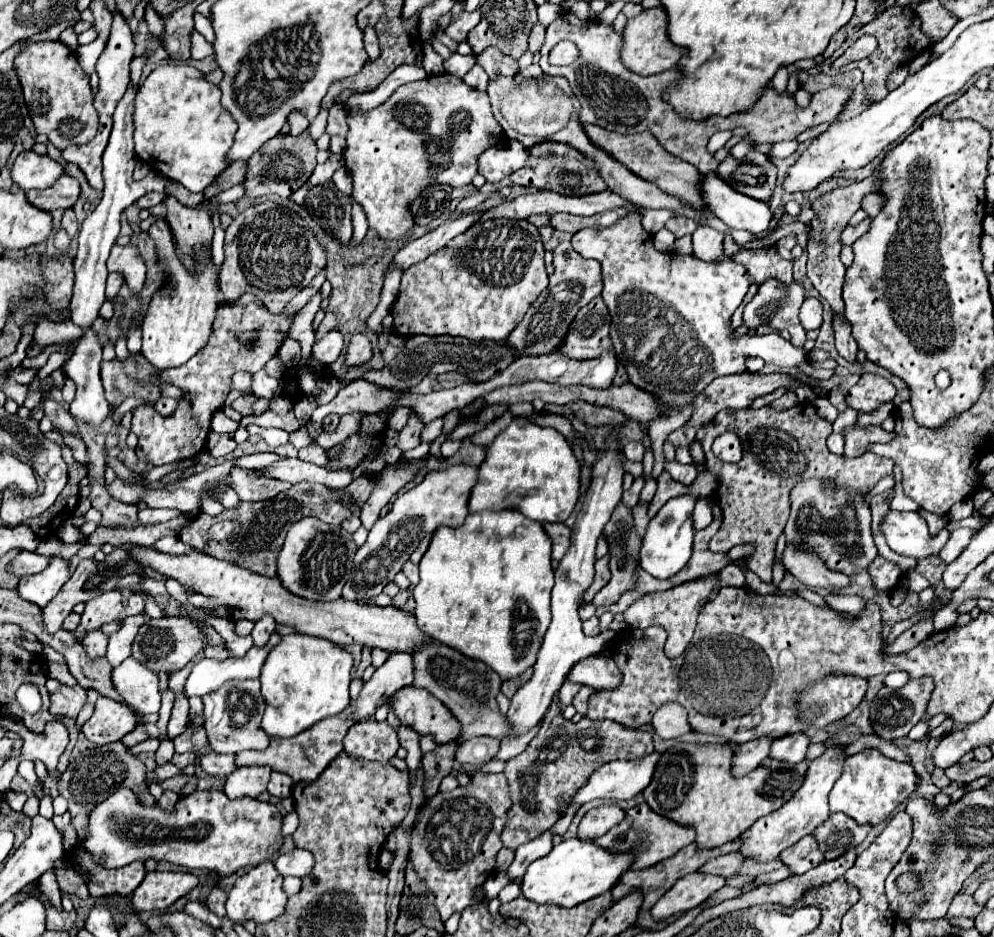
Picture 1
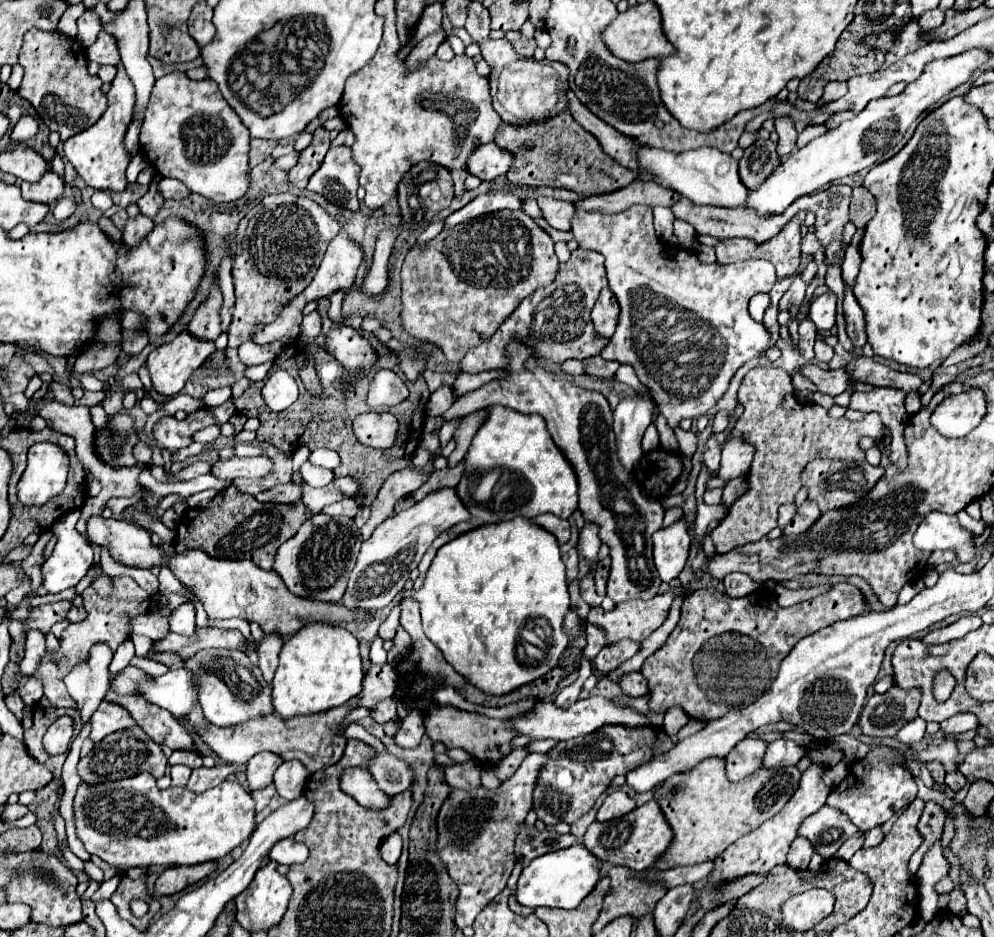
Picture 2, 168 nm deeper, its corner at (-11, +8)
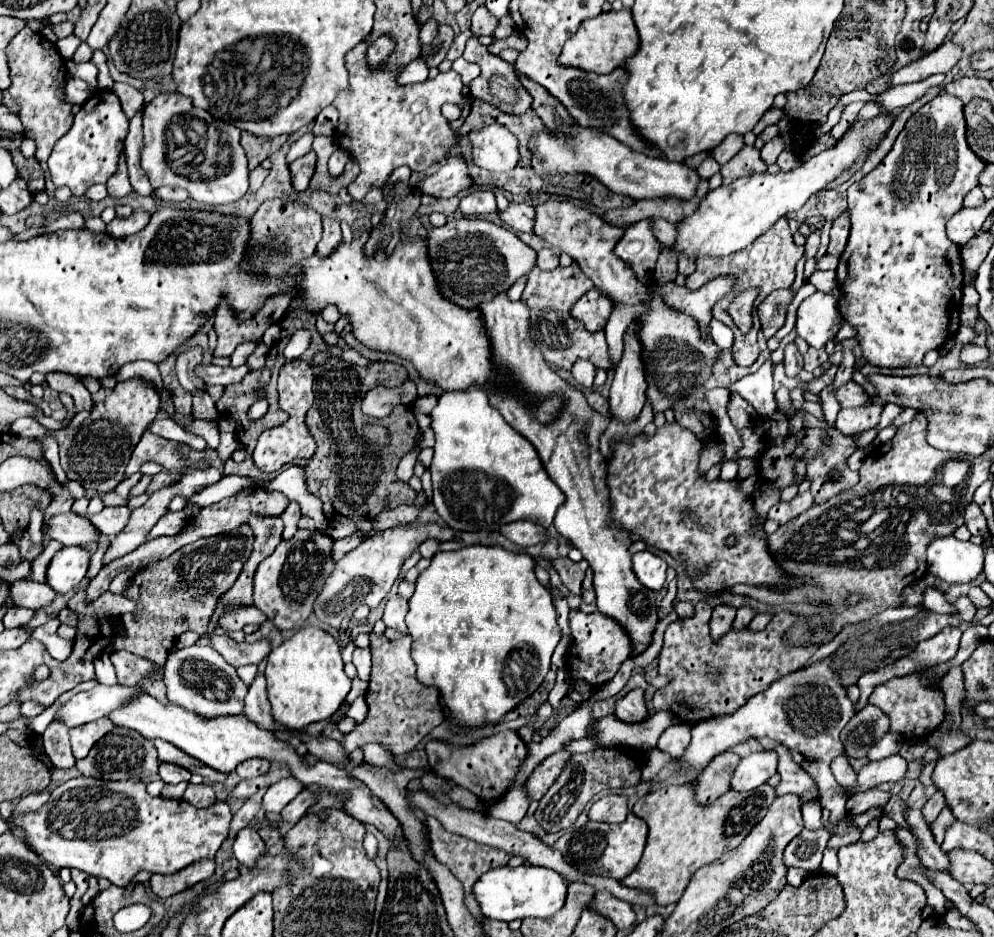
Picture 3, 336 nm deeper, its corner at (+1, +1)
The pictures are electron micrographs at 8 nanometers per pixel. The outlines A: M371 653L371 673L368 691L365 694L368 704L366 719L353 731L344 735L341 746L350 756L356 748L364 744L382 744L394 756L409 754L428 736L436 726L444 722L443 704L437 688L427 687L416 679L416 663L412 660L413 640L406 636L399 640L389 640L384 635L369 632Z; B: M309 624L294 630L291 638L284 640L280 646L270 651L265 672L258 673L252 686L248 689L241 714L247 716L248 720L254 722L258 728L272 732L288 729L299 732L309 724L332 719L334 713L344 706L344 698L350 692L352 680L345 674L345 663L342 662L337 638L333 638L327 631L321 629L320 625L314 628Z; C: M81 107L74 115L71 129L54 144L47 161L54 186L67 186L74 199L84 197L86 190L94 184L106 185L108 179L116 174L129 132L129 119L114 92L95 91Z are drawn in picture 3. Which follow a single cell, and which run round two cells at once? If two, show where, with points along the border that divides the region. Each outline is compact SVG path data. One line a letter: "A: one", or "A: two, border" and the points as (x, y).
A: one
B: two, border (263, 674), (266, 683), (266, 695), (271, 705), (273, 717), (289, 728)
C: one

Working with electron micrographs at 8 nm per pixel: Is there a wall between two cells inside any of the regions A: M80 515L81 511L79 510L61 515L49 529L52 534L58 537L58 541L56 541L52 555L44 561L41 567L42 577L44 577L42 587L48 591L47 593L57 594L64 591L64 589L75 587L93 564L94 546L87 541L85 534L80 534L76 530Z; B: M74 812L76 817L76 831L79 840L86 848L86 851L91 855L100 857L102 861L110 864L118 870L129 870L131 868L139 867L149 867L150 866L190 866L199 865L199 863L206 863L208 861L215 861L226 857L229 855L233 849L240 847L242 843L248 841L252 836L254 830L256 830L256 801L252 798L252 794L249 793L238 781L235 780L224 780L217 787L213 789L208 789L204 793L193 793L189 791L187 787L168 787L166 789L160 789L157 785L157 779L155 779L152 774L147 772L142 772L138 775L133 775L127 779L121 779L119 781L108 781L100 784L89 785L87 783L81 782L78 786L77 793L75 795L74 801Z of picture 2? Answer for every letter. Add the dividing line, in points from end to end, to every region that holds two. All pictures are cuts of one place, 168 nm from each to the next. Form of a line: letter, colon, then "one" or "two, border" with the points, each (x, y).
A: one
B: one

